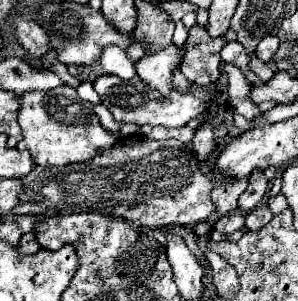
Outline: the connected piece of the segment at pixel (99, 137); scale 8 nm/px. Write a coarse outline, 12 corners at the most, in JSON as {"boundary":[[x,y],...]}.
{"boundary":[[59,85],[21,95],[19,150],[41,167],[89,161],[119,137]]}

